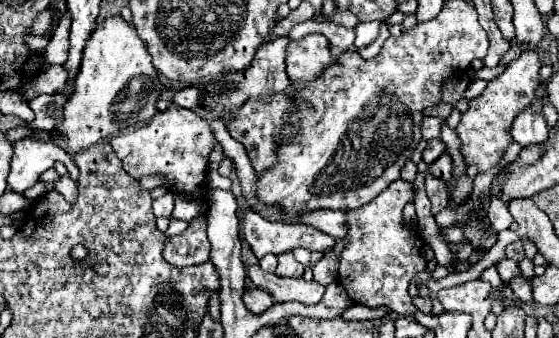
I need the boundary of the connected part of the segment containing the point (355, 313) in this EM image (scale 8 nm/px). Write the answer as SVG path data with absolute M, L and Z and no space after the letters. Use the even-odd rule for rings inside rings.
M353 304L347 314L343 314L345 320L377 320L377 318L385 318L387 312L383 308L377 308L377 310L367 310L365 306L359 306L359 304Z

